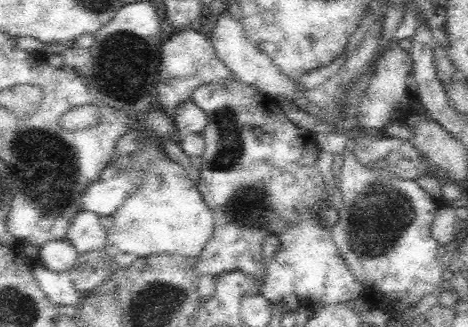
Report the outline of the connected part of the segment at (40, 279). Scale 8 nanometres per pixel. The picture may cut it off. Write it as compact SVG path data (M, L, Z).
M37 260L33 264L32 273L41 291L47 296L50 302L57 306L75 307L81 304L84 294L80 293L71 282L71 275L68 271L55 272L45 268L41 261Z

